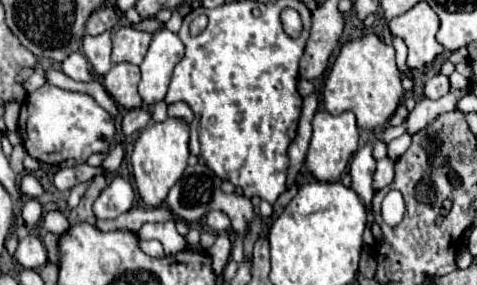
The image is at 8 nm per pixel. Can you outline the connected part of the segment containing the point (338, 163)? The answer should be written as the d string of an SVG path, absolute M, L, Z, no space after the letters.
M317 110L313 118L313 138L307 150L305 166L307 170L321 182L333 182L339 180L343 170L347 168L351 156L359 148L359 132L355 124L355 114L353 112L343 112L339 116L331 116L325 110Z

